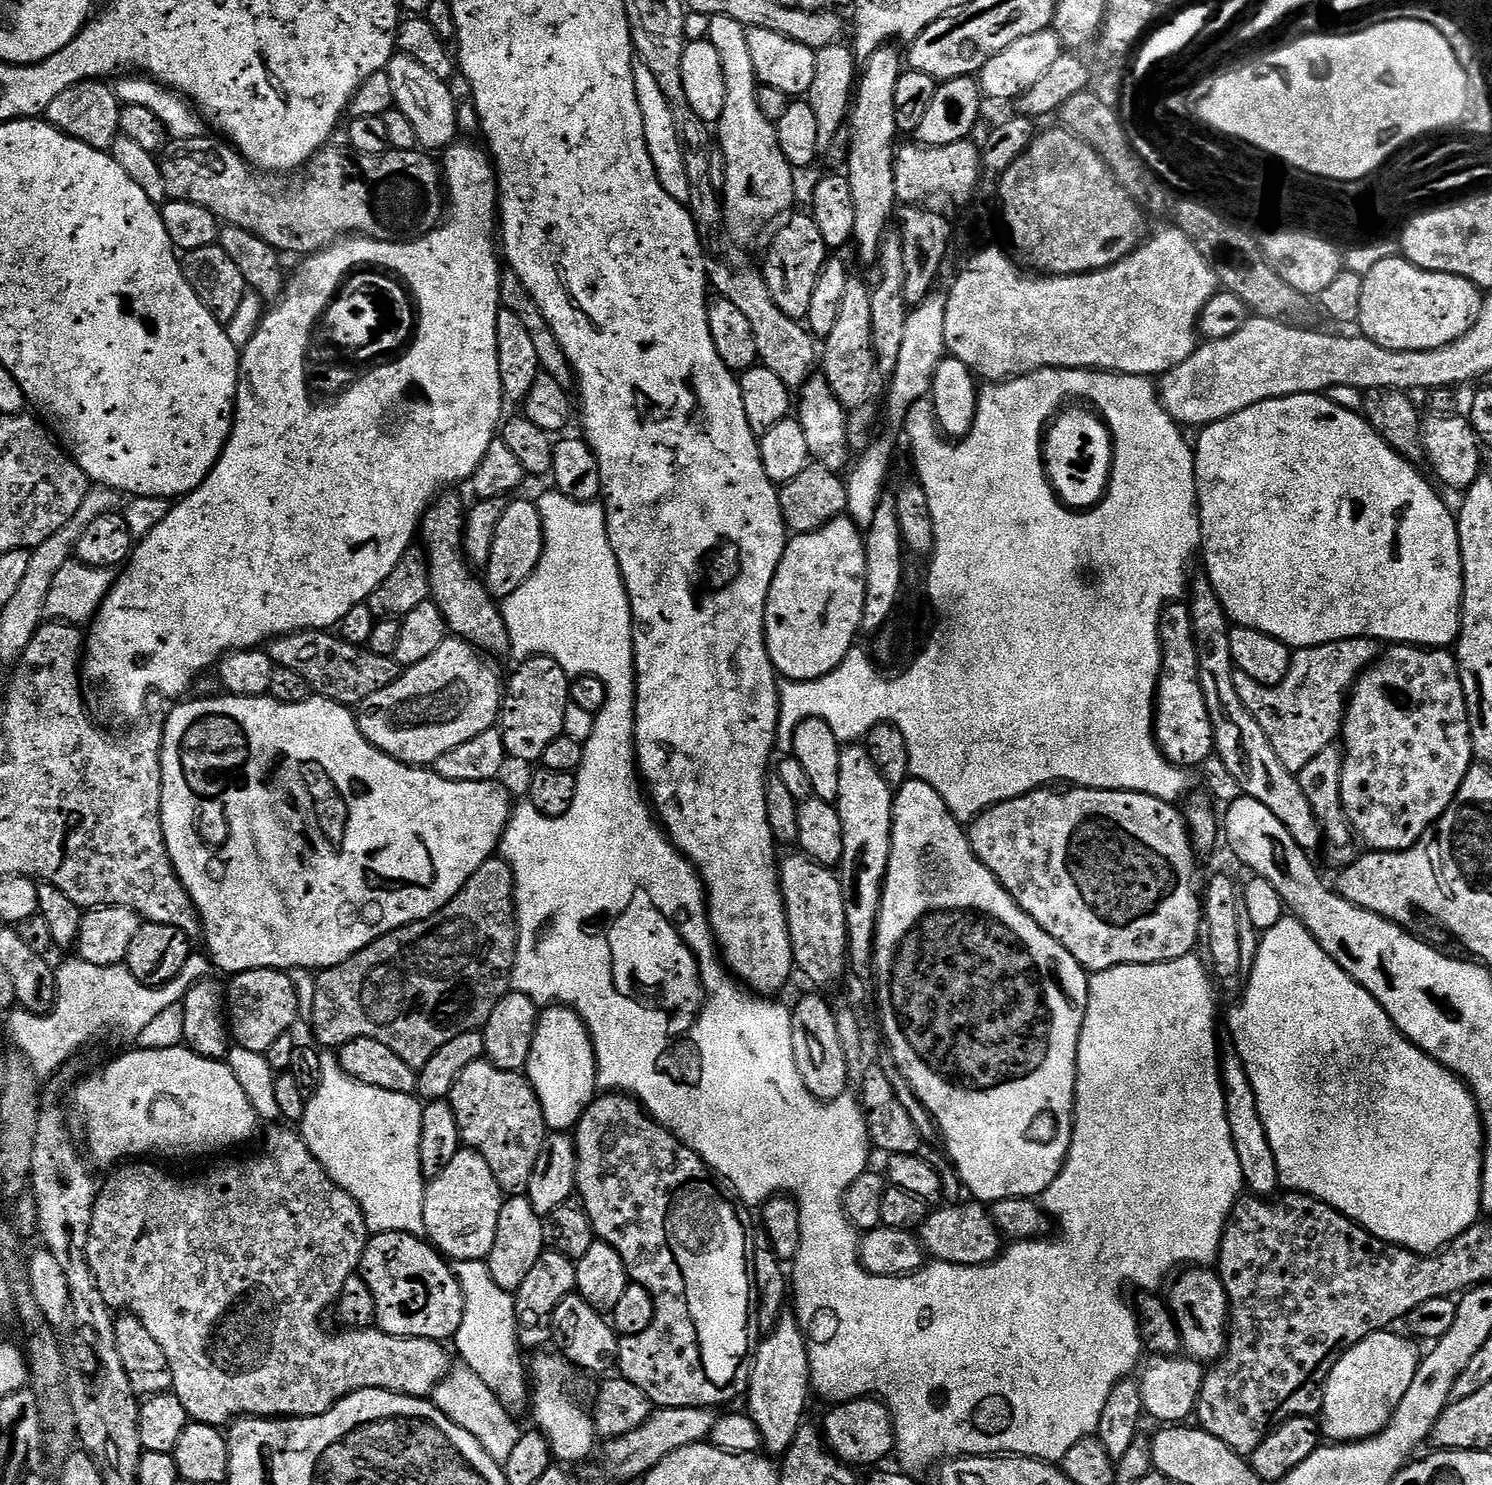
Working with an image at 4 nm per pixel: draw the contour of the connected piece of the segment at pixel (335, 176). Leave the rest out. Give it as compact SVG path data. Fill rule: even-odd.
M207 135L186 138L185 140L169 139L168 145L164 148L162 155L159 157L162 178L166 180L166 190L168 191L168 200L181 200L190 202L194 206L202 206L210 210L210 214L216 216L217 221L225 225L233 224L239 228L250 230L258 238L262 238L270 246L274 246L277 252L287 254L287 252L301 252L301 257L307 258L315 253L323 252L325 248L331 248L337 240L347 237L349 234L359 234L368 237L369 240L391 240L393 242L411 242L419 240L421 236L428 235L438 227L438 222L443 221L446 216L446 189L442 179L441 169L431 160L429 153L424 150L414 152L397 152L389 150L382 154L366 154L363 156L360 152L332 148L325 146L320 151L312 155L311 160L299 169L295 174L285 178L280 174L265 174L252 167L231 144L221 142L219 139L208 140Z

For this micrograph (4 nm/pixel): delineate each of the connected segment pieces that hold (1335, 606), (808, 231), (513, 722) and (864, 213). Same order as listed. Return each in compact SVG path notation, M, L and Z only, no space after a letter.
M1303 392L1293 396L1283 396L1273 400L1263 400L1254 406L1246 406L1246 410L1238 410L1234 415L1226 417L1225 420L1219 420L1213 424L1207 425L1204 432L1197 440L1194 440L1194 455L1196 458L1196 499L1200 510L1200 547L1202 549L1202 560L1204 556L1204 568L1206 579L1214 586L1222 606L1226 610L1229 621L1233 625L1242 628L1253 628L1262 630L1262 634L1270 634L1274 638L1281 640L1287 648L1313 648L1322 646L1330 642L1339 640L1349 640L1364 636L1368 640L1385 642L1393 644L1415 644L1421 648L1448 648L1455 645L1456 636L1460 632L1460 607L1464 597L1464 579L1462 578L1462 558L1460 557L1460 543L1458 542L1458 530L1456 529L1456 517L1453 509L1448 509L1444 505L1444 500L1424 481L1424 476L1420 473L1421 469L1413 464L1411 460L1405 460L1395 452L1391 446L1379 436L1371 424L1361 413L1351 412L1342 406L1338 406L1334 401L1328 399L1327 395L1317 394L1315 392Z
M811 215L791 216L783 221L785 224L769 242L768 257L765 258L764 264L762 263L762 271L778 310L782 310L782 314L790 318L804 322L808 319L814 286L818 286L818 278L822 274L824 264L830 258L830 249L826 242L822 242L822 234L818 234L818 226L813 222Z
M532 656L515 665L516 673L507 677L506 687L502 692L500 719L498 727L502 742L509 757L516 760L533 760L539 762L546 746L554 738L564 735L564 719L568 705L568 686L570 677L567 672L549 656Z
M899 47L879 48L863 61L850 113L846 175L850 190L854 190L854 244L855 247L860 247L860 260L864 264L877 263L880 244L886 235L884 227L891 220L893 223L894 213L898 208L892 167L898 147L894 89L898 86L902 71L902 52L896 48Z

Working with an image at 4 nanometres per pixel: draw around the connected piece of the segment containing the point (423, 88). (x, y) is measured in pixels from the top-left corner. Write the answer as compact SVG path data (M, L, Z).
M403 54L392 57L387 66L387 74L394 86L394 107L402 110L406 118L414 126L414 134L418 134L420 148L433 150L432 148L447 149L448 145L457 139L456 136L456 100L452 97L449 85L439 80L422 62L414 62L414 58Z

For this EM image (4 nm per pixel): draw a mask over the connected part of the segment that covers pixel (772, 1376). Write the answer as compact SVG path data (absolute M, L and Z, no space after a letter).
M792 1314L781 1315L779 1322L763 1339L760 1349L757 1352L755 1349L752 1368L750 1364L746 1415L760 1427L763 1451L780 1458L788 1451L806 1420L804 1411L808 1408L812 1379L808 1365L808 1343L804 1340L800 1323Z

